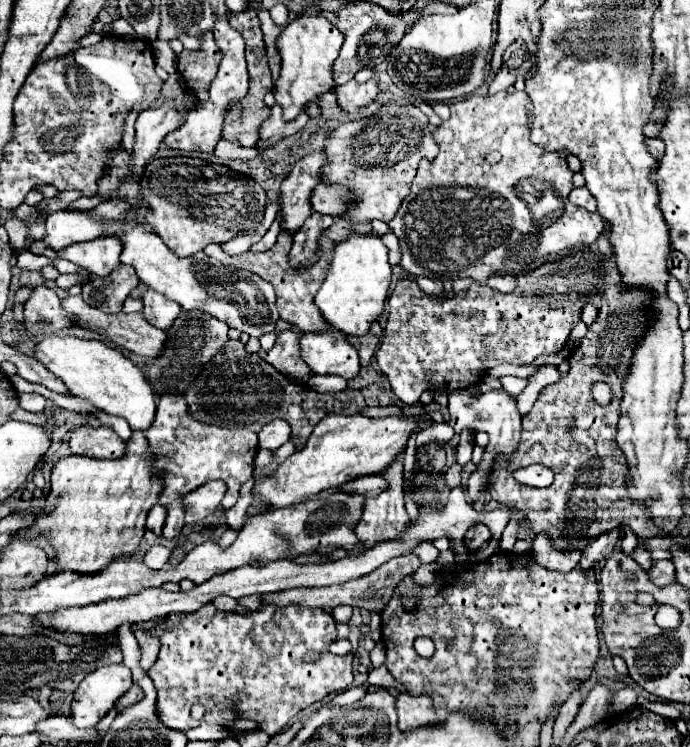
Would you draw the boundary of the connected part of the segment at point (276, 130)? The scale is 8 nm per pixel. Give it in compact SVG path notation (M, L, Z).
M274 104L272 110L270 110L268 120L264 120L264 124L260 128L260 142L258 142L258 146L262 146L262 144L270 146L270 144L276 144L278 140L282 140L286 136L296 134L298 130L302 130L306 126L308 120L310 120L308 114L306 112L300 112L294 120L286 122L282 118L282 106L280 104Z

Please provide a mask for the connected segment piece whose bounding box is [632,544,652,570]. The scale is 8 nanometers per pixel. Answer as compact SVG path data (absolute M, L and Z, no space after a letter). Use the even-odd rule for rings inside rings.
M640 544L640 546L636 546L636 550L634 550L634 554L632 554L632 558L636 560L636 562L640 562L642 564L642 568L644 570L648 570L650 566L652 566L652 558L648 556L648 550Z

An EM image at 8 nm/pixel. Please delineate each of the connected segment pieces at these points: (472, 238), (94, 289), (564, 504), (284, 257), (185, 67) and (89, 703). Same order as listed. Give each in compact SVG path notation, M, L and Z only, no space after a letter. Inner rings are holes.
M498 92L494 96L471 95L450 104L450 112L452 112L450 118L432 130L432 138L440 148L438 156L434 160L422 160L420 162L418 174L416 174L416 178L410 186L410 194L406 196L402 206L398 208L392 222L388 222L390 230L398 236L398 242L400 242L400 256L402 258L400 258L398 266L402 270L406 270L412 276L426 276L426 278L434 278L434 280L442 280L442 282L450 282L450 280L456 280L456 278L472 278L474 282L486 284L488 278L494 276L494 274L524 274L532 268L538 268L540 264L544 264L554 254L570 254L570 252L580 250L582 246L590 246L604 232L604 218L598 216L598 212L588 212L586 208L574 206L568 200L568 194L572 190L572 170L568 168L566 158L560 158L558 152L548 152L544 146L538 146L538 144L530 142L530 128L528 128L530 108L532 108L532 104L528 104L526 92L512 92L512 94ZM490 154L496 154L500 160L490 162L488 160ZM544 196L546 196L546 214L536 216L534 206Z
M122 264L104 278L92 278L82 284L82 298L88 306L102 312L120 312L130 290L138 286L138 276L132 266Z
M614 282L604 290L596 320L568 358L568 374L540 392L534 408L522 418L522 436L516 452L508 458L498 458L492 470L492 486L488 486L492 500L522 510L524 520L536 534L550 534L556 550L582 550L588 538L616 526L630 526L642 540L652 536L674 538L660 532L646 518L644 504L628 496L628 460L616 444L624 376L628 376L634 350L652 326L652 298L654 294L650 290L640 286L624 288L622 282ZM596 382L606 382L612 388L608 406L600 406L592 398L592 386ZM530 464L548 466L554 472L554 482L548 488L534 488L514 480L514 472Z
M282 230L280 236L278 236L278 240L276 240L276 244L274 244L274 248L268 250L268 252L260 252L260 254L242 252L242 254L230 256L224 250L220 250L218 244L214 244L214 258L220 260L222 264L230 264L230 266L236 266L236 268L244 268L244 270L256 272L258 276L262 276L264 280L268 280L274 286L274 290L276 290L276 308L278 308L282 320L294 324L300 332L324 332L324 330L330 328L330 324L322 318L322 314L314 306L312 296L314 296L316 288L324 280L324 272L328 268L334 242L322 235L320 240L318 240L318 262L312 264L312 266L306 266L306 268L298 268L298 270L292 268L290 262L288 262L290 246L292 246L292 234L286 232L286 230Z
M206 32L200 36L200 42L202 46L198 52L184 50L178 56L178 72L184 78L186 88L192 90L200 102L204 102L208 98L208 86L214 78L216 62L212 62L212 34Z
M110 664L90 672L72 694L74 724L78 728L96 726L130 686L132 672L124 664Z

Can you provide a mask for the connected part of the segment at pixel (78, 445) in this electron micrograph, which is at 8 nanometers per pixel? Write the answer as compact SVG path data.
M82 424L70 436L70 450L82 456L120 458L124 454L124 440L106 426L92 428L90 424Z

